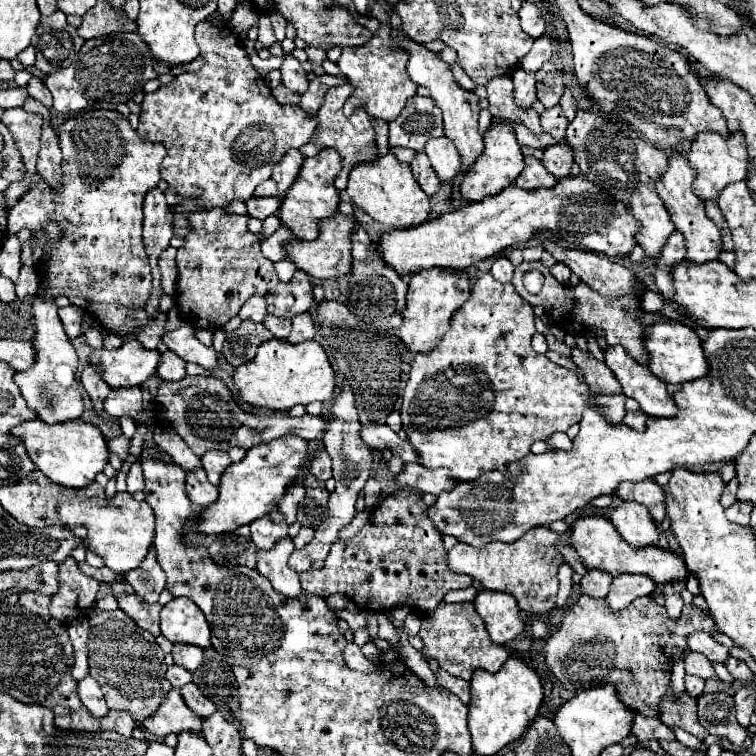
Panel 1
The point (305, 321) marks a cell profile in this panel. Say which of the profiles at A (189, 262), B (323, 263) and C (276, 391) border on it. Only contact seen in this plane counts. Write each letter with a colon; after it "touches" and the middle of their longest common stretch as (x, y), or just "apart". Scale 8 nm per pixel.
A: touches (300, 313)
B: apart
C: touches (299, 342)

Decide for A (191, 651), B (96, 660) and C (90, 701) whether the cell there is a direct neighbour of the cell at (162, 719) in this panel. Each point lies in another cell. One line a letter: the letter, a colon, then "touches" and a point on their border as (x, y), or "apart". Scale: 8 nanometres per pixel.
A: apart
B: touches (157, 708)
C: apart

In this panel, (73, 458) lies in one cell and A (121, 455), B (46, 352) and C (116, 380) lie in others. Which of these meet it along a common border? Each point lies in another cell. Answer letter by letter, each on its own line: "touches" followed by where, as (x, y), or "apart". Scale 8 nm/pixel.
A: touches (108, 450)
B: touches (55, 422)
C: apart

